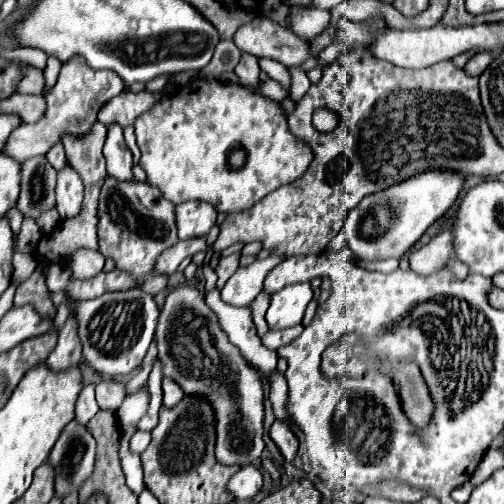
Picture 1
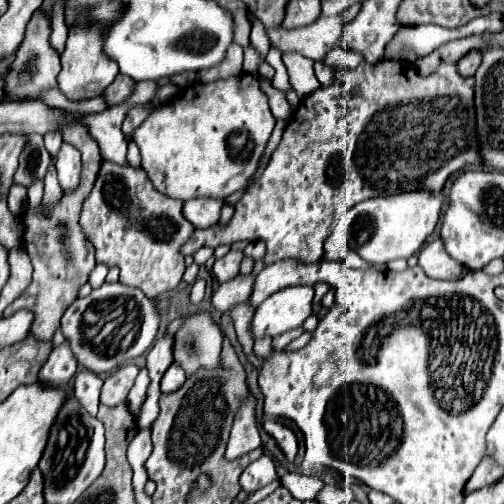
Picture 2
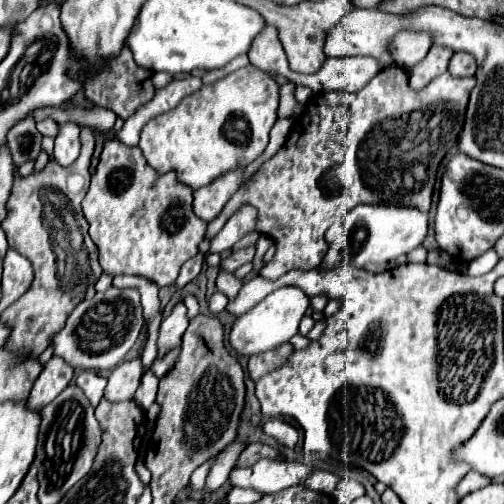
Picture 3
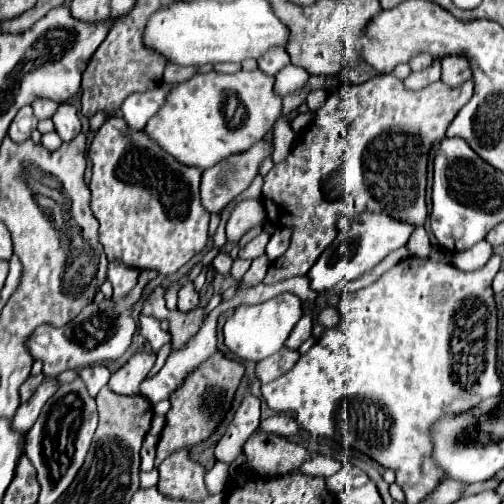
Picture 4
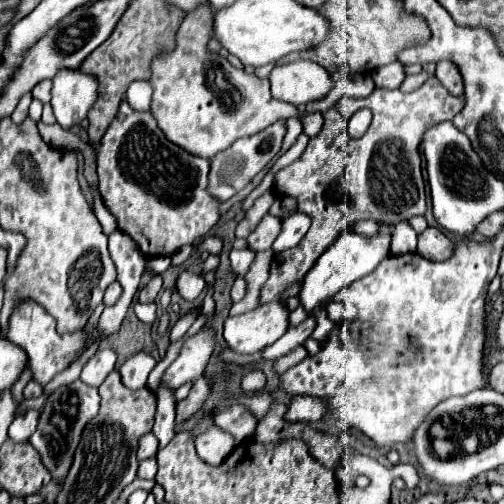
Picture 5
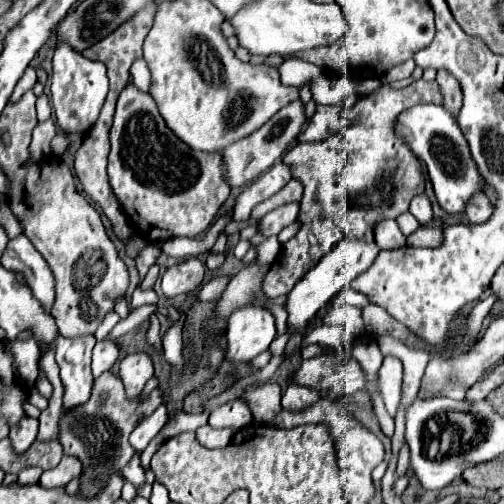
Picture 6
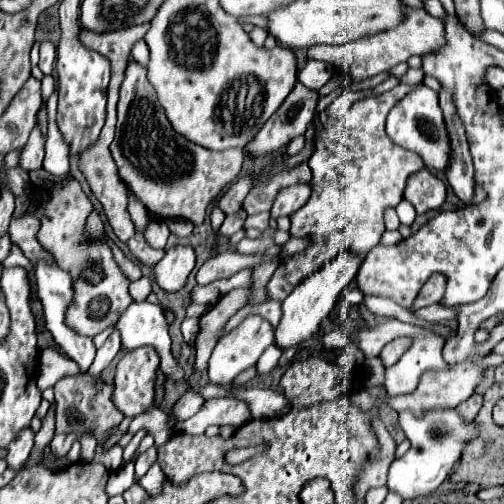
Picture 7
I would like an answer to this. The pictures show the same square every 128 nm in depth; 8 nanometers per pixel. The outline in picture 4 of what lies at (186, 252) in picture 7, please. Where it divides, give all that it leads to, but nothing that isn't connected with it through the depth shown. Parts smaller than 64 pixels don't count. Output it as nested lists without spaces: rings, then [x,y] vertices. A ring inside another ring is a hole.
[[[184,284],[178,292],[178,310],[180,312],[190,312],[198,306],[198,292],[194,290],[192,284]]]

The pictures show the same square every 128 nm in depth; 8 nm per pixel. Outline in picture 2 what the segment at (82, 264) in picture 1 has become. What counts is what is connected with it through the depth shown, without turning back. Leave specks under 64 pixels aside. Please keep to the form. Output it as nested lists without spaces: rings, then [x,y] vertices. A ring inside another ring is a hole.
[[[96,264],[96,268],[90,272],[88,284],[90,284],[92,288],[98,288],[98,286],[102,286],[102,284],[104,284],[104,278],[106,278],[106,274],[108,274],[108,268],[106,268],[104,264]]]

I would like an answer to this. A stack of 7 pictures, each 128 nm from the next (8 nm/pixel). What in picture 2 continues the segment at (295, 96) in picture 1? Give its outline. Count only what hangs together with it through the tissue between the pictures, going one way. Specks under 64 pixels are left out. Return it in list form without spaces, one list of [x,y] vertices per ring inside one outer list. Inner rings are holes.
[[[284,54],[282,60],[288,70],[290,86],[298,94],[300,100],[320,86],[320,82],[314,76],[314,68],[312,68],[314,62],[312,60],[304,60],[304,56],[296,56],[296,54]]]

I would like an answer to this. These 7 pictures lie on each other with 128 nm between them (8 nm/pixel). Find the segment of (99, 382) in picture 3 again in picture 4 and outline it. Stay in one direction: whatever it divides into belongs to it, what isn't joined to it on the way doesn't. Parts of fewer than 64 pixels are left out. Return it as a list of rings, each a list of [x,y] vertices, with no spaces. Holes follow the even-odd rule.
[[[88,366],[88,368],[82,368],[80,378],[84,380],[84,384],[88,388],[88,394],[94,398],[100,392],[100,388],[108,384],[110,370],[106,366]]]

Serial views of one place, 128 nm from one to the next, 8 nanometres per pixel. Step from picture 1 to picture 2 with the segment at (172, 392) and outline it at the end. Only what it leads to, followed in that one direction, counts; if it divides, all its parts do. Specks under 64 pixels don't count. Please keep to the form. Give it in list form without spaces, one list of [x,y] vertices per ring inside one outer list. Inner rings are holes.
[[[172,364],[166,372],[164,372],[164,378],[162,378],[162,392],[176,392],[180,388],[180,384],[186,382],[186,376],[180,372],[180,368],[176,368],[176,364]]]

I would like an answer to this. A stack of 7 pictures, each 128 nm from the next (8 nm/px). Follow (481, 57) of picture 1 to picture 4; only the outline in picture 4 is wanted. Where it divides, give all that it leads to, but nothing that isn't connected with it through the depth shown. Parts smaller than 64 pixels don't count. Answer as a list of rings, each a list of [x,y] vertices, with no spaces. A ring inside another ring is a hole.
[[[454,54],[454,56],[444,56],[442,58],[442,82],[448,86],[460,86],[464,80],[472,76],[470,62],[466,56]]]

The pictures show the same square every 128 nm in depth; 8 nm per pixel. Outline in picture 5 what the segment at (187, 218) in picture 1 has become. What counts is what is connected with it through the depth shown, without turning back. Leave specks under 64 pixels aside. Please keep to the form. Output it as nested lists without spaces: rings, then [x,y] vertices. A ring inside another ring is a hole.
[[[278,120],[270,128],[264,128],[264,132],[258,132],[256,136],[250,136],[248,140],[238,140],[238,144],[232,144],[232,148],[226,148],[224,152],[216,154],[210,162],[210,174],[208,174],[210,196],[224,202],[232,198],[236,192],[240,192],[244,186],[248,186],[252,178],[264,172],[270,166],[270,162],[278,156],[284,134],[286,134],[286,120]]]

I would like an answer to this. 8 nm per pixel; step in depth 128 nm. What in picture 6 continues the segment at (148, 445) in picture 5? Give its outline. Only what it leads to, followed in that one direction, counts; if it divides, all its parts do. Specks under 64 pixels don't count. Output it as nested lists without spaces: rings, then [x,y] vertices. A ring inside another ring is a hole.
[[[162,404],[154,414],[144,419],[138,425],[138,428],[130,434],[129,443],[134,450],[142,453],[142,450],[162,430],[162,426],[166,424],[166,420],[168,420],[168,412],[166,412],[166,406]]]

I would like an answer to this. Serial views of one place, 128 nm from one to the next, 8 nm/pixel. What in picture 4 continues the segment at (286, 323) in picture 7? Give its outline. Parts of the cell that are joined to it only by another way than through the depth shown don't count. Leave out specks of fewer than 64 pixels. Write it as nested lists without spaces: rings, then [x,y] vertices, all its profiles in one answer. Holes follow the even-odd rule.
[[[362,212],[362,214],[354,216],[352,228],[348,232],[338,232],[334,242],[322,252],[318,262],[308,272],[312,290],[322,292],[322,290],[334,288],[340,280],[344,280],[344,282],[356,280],[364,272],[372,270],[376,264],[380,264],[390,252],[406,246],[408,238],[414,230],[416,230],[414,224],[400,222],[400,220],[386,216],[386,214],[382,216],[380,212]]]

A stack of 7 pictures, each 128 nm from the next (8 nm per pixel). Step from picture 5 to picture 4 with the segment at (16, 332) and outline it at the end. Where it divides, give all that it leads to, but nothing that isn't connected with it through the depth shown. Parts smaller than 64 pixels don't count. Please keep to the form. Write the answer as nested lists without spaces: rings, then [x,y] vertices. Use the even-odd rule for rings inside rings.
[[[136,286],[132,288],[124,298],[114,302],[112,298],[104,298],[102,304],[90,302],[80,316],[76,316],[70,324],[64,328],[52,328],[44,326],[38,328],[32,338],[28,340],[28,348],[36,360],[44,362],[44,374],[46,376],[58,376],[64,370],[72,368],[84,368],[84,366],[94,366],[94,364],[108,364],[112,360],[118,360],[130,346],[132,336],[136,332],[136,320],[132,316],[134,304],[142,298],[142,288]],[[96,316],[96,324],[92,322]],[[84,322],[92,322],[92,334],[84,330]]]

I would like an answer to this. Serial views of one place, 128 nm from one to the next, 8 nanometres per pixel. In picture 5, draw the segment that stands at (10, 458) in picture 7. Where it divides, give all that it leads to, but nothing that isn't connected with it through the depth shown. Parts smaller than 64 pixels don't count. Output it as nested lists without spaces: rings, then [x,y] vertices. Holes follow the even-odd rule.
[[[26,410],[24,414],[18,414],[14,418],[14,422],[10,424],[8,436],[14,442],[28,442],[28,436],[32,436],[32,432],[36,430],[36,422],[38,422],[40,412],[38,410]]]

